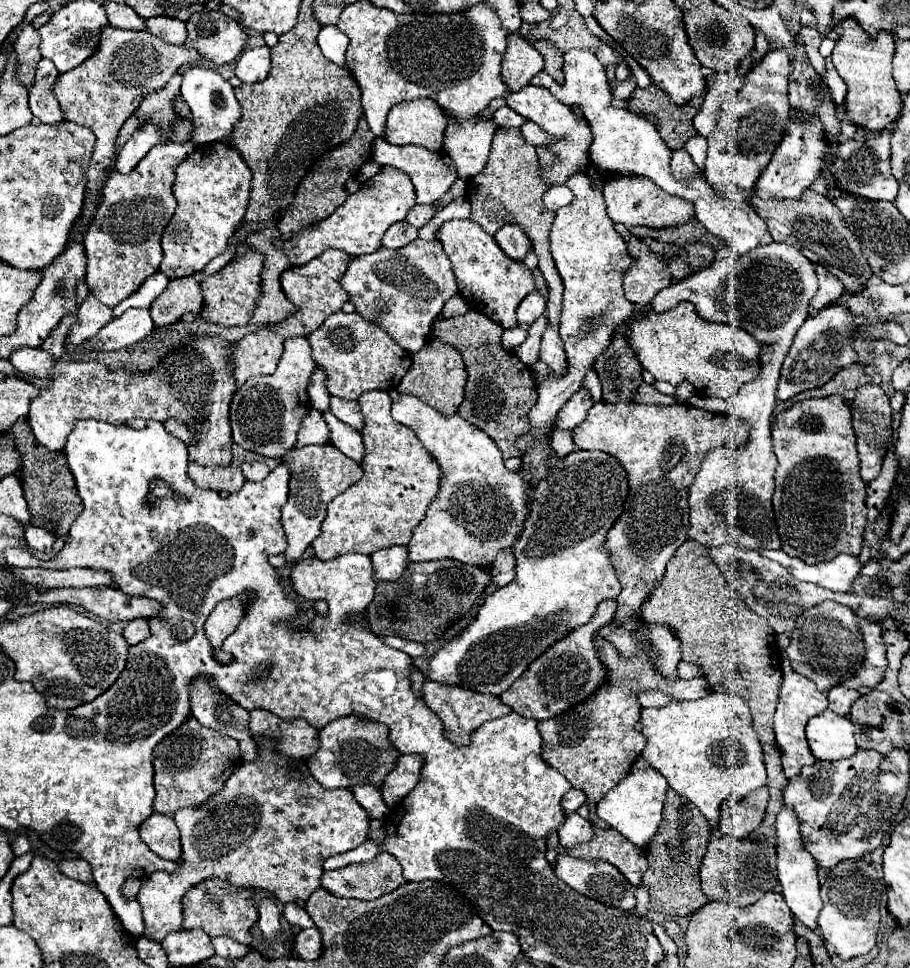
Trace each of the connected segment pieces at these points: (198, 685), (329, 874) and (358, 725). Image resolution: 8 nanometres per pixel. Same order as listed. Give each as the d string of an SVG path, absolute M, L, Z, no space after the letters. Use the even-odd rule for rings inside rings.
M196 679L190 685L190 701L192 701L192 715L204 725L212 727L228 737L238 739L240 743L240 757L244 763L258 759L258 745L254 743L248 723L250 713L242 709L238 703L222 695L220 691L212 689L206 679Z
M384 851L366 863L354 863L354 865L336 869L336 871L324 871L324 875L322 875L322 887L326 891L330 891L336 897L354 897L354 899L378 899L378 897L398 889L404 883L406 883L406 879L402 875L400 863L396 861L394 855L384 853Z
M342 717L328 723L320 731L320 749L306 759L312 777L326 789L354 787L354 785L382 785L384 777L394 769L400 753L388 741L388 727L384 723L364 721L358 717Z

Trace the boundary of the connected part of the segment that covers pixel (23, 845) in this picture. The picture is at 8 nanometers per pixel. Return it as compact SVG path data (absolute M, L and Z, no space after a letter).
M20 833L20 835L14 839L14 843L12 843L12 851L14 851L16 857L20 857L20 855L24 855L24 853L30 851L30 841L28 841L28 837L26 837L24 833Z

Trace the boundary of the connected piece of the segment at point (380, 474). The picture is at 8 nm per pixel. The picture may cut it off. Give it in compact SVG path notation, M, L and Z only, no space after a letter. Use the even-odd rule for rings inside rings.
M388 391L362 393L358 405L364 417L364 475L328 505L322 533L312 541L314 555L324 561L346 553L372 555L388 545L408 545L412 529L426 517L426 509L440 485L442 471L430 453L422 449L418 437L408 427L390 417Z

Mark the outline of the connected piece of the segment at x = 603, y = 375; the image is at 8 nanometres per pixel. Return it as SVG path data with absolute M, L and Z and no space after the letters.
M620 331L614 333L608 349L596 357L594 371L602 383L602 397L608 403L632 401L632 393L642 383L640 361Z

